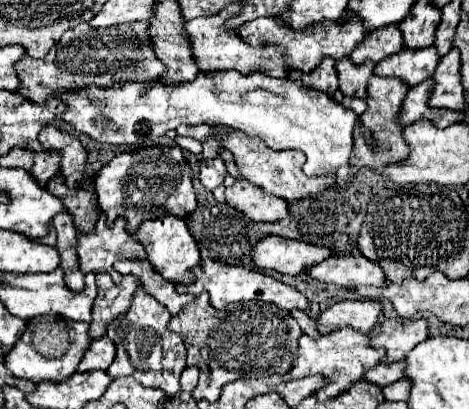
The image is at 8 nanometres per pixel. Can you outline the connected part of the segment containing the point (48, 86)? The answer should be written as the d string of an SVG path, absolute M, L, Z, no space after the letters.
M145 20L109 28L93 28L85 22L65 32L43 60L25 56L25 60L17 64L17 74L21 80L17 92L25 98L31 96L31 100L35 100L37 96L47 98L53 92L77 92L87 86L111 88L117 82L161 84L165 64L155 56L153 40L149 36L149 24Z

